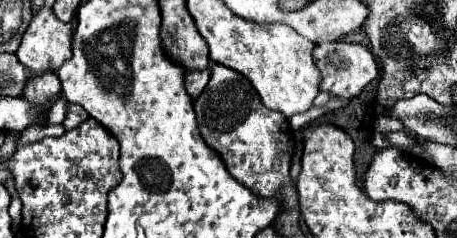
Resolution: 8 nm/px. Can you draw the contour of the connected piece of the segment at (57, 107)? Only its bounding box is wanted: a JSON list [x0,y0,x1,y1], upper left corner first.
[46,97,66,125]

